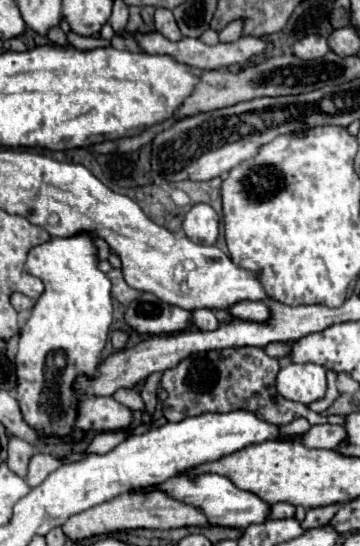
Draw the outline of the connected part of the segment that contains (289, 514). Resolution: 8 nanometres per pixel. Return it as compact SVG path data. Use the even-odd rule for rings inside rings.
M278 502L272 506L272 516L270 518L294 518L296 508L288 502Z

